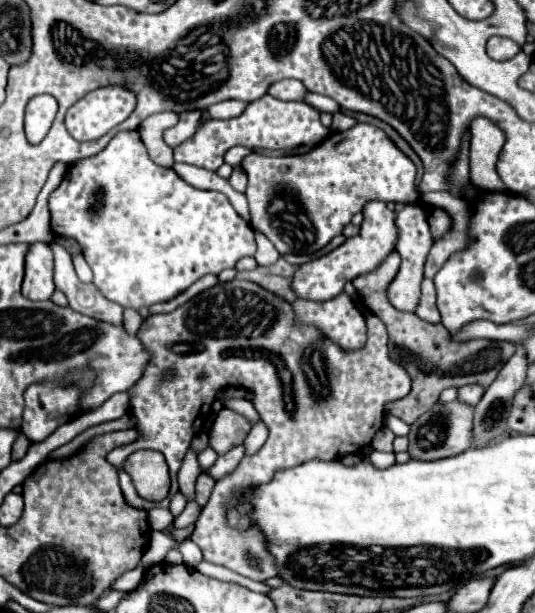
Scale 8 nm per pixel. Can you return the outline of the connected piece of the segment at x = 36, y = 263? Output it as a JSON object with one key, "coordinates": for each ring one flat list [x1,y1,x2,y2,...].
{"coordinates":[[36,242,30,246,26,278,22,283,22,296,28,300,50,300,52,294,54,294,52,250,48,244]]}

